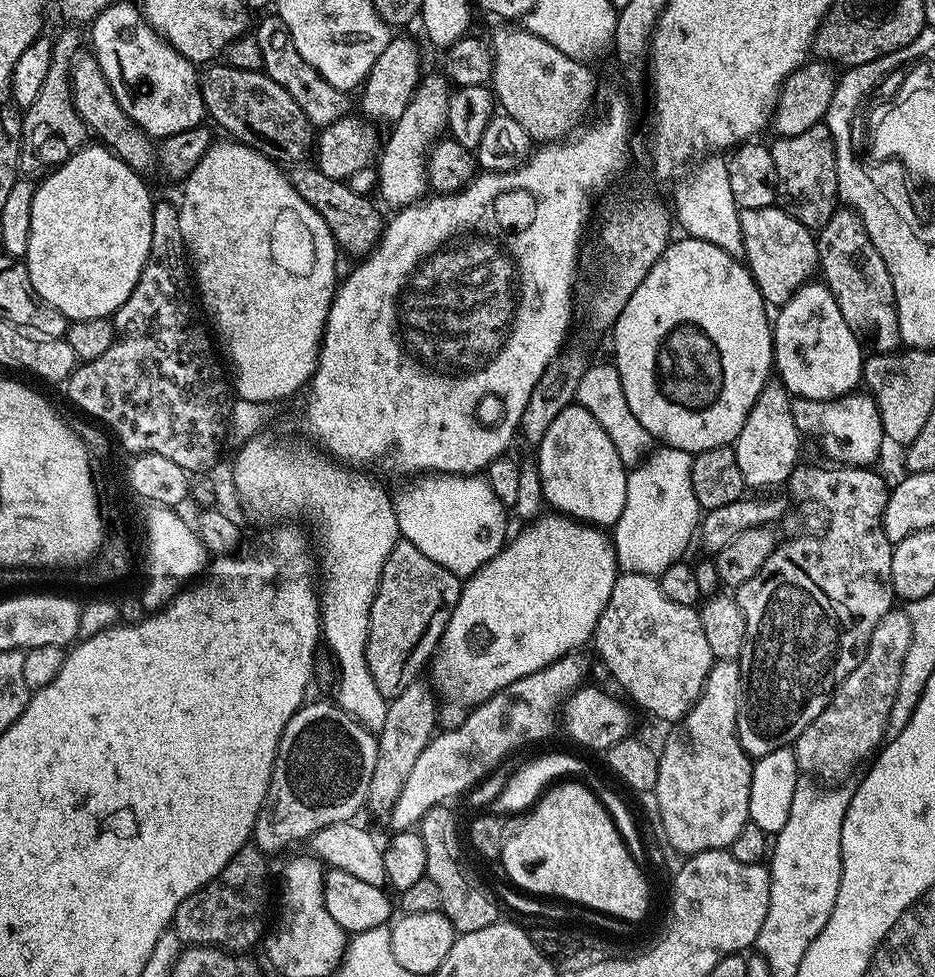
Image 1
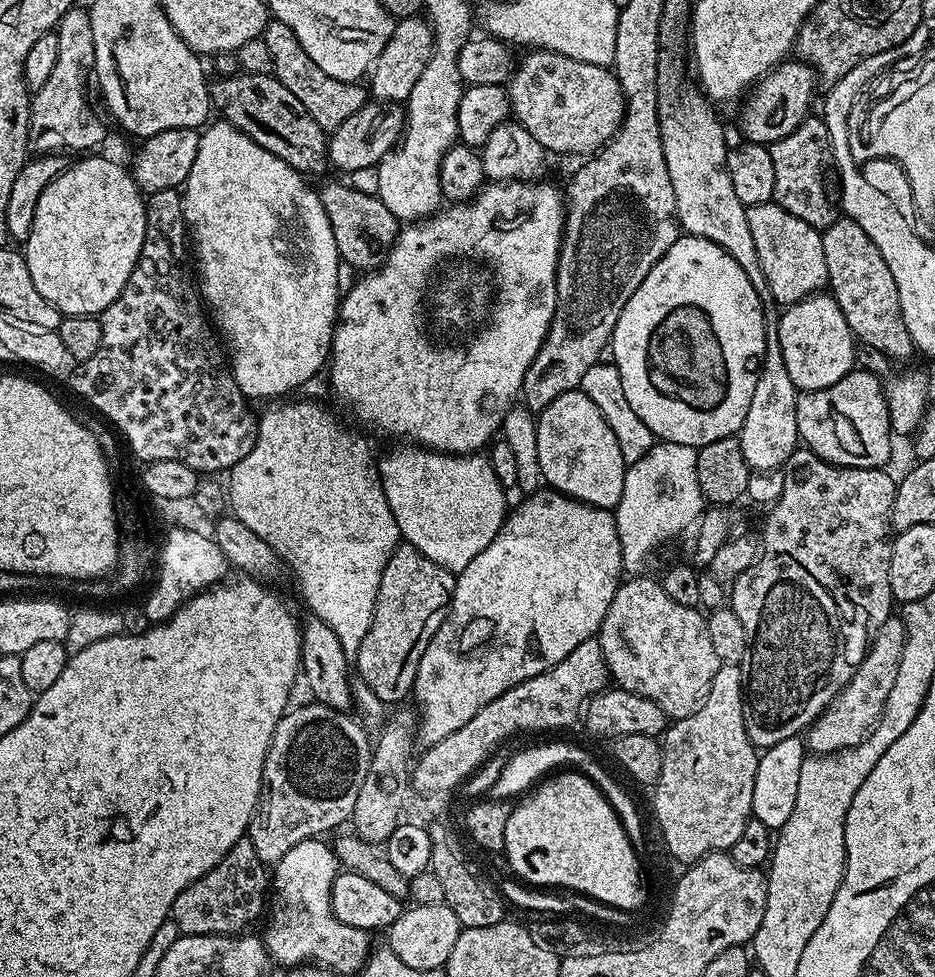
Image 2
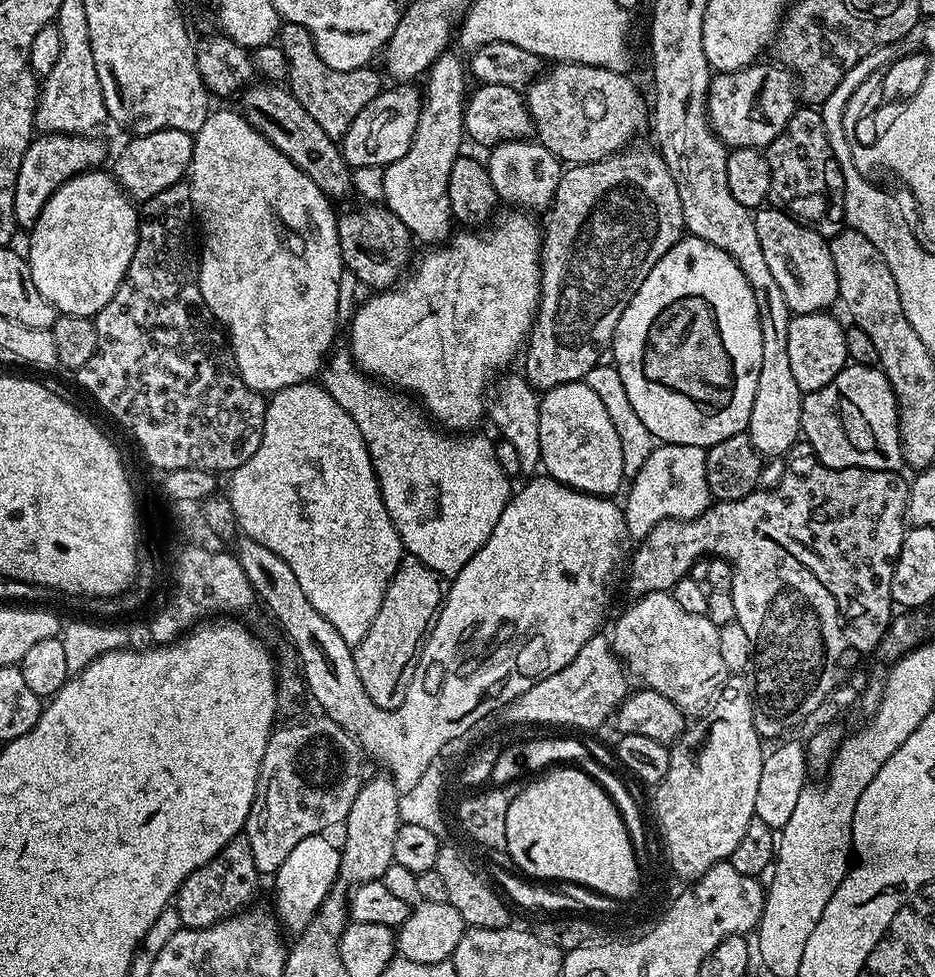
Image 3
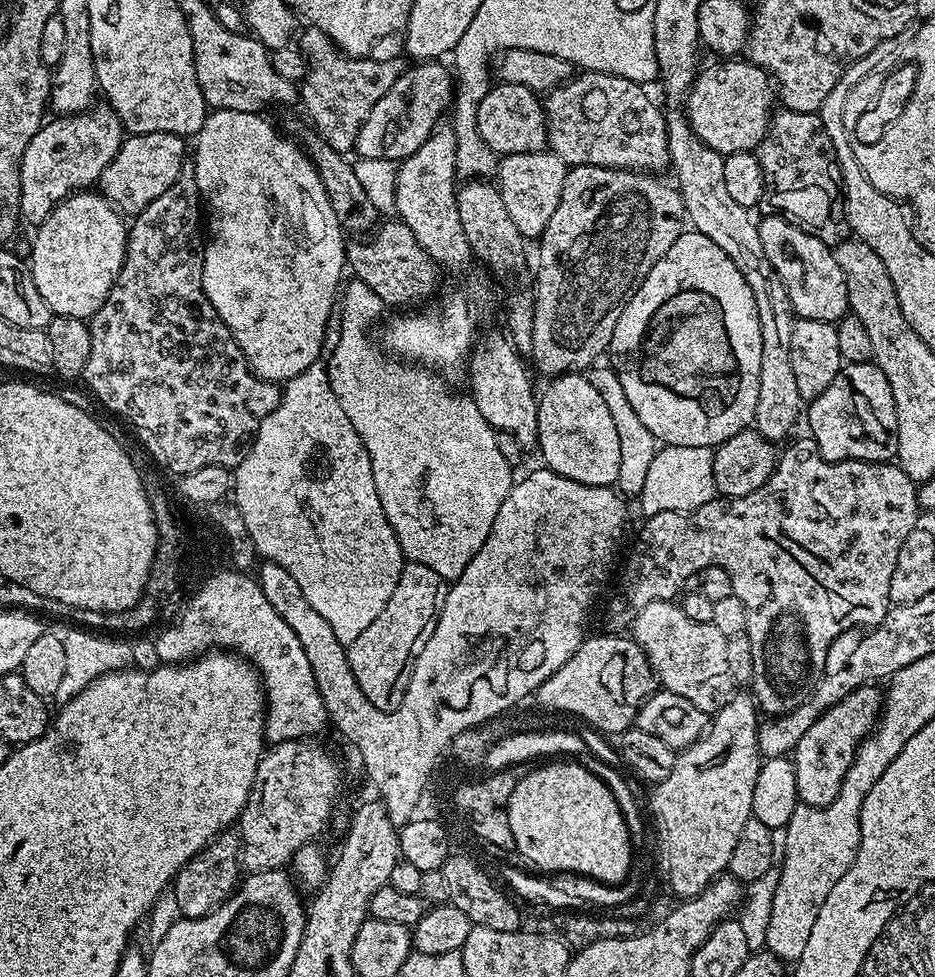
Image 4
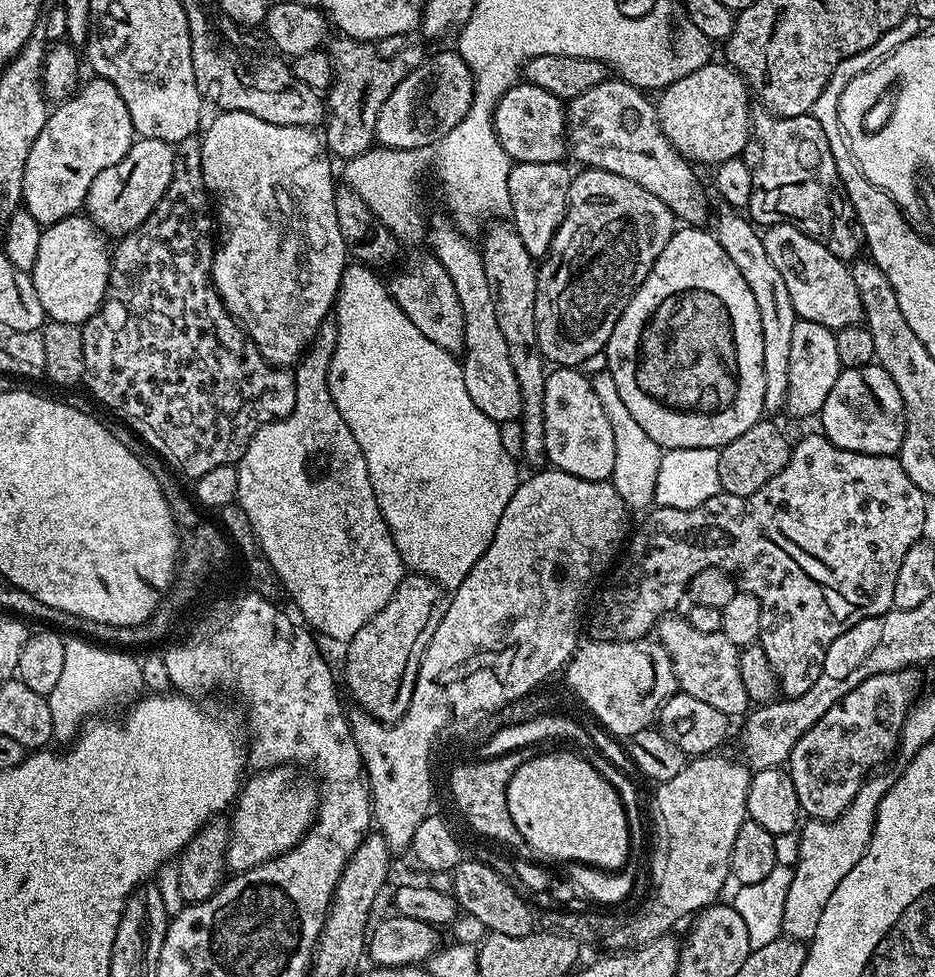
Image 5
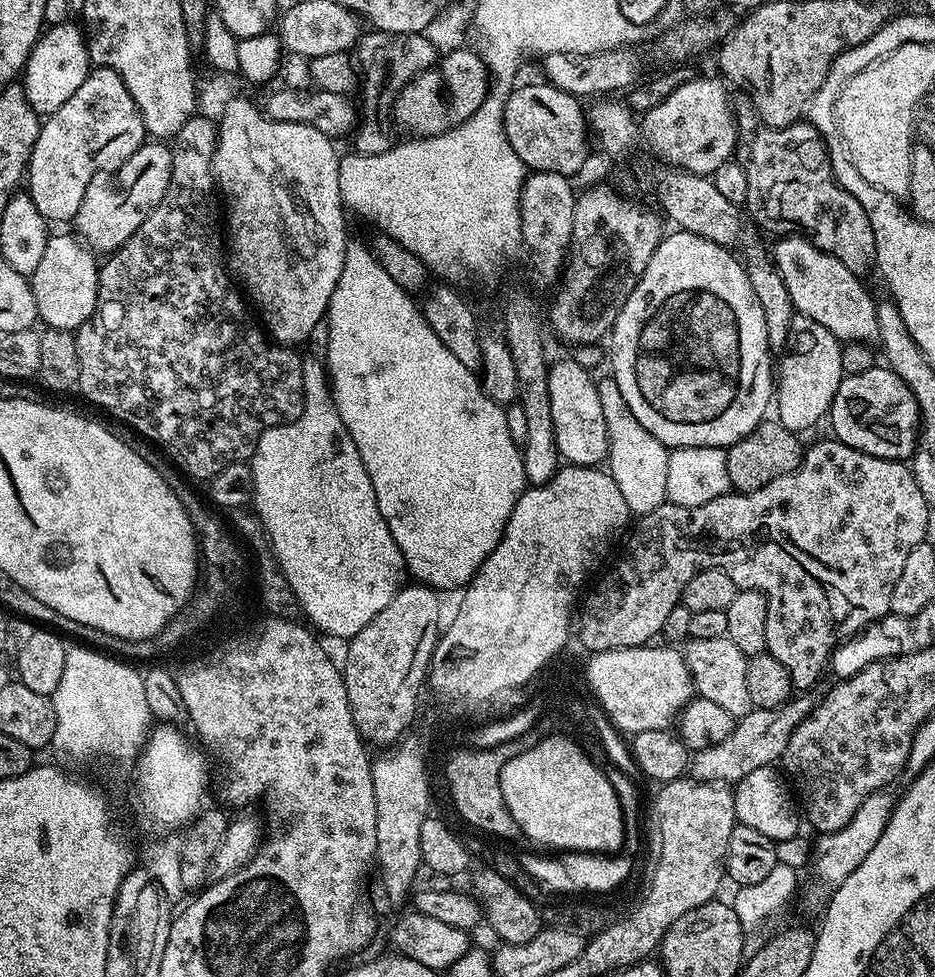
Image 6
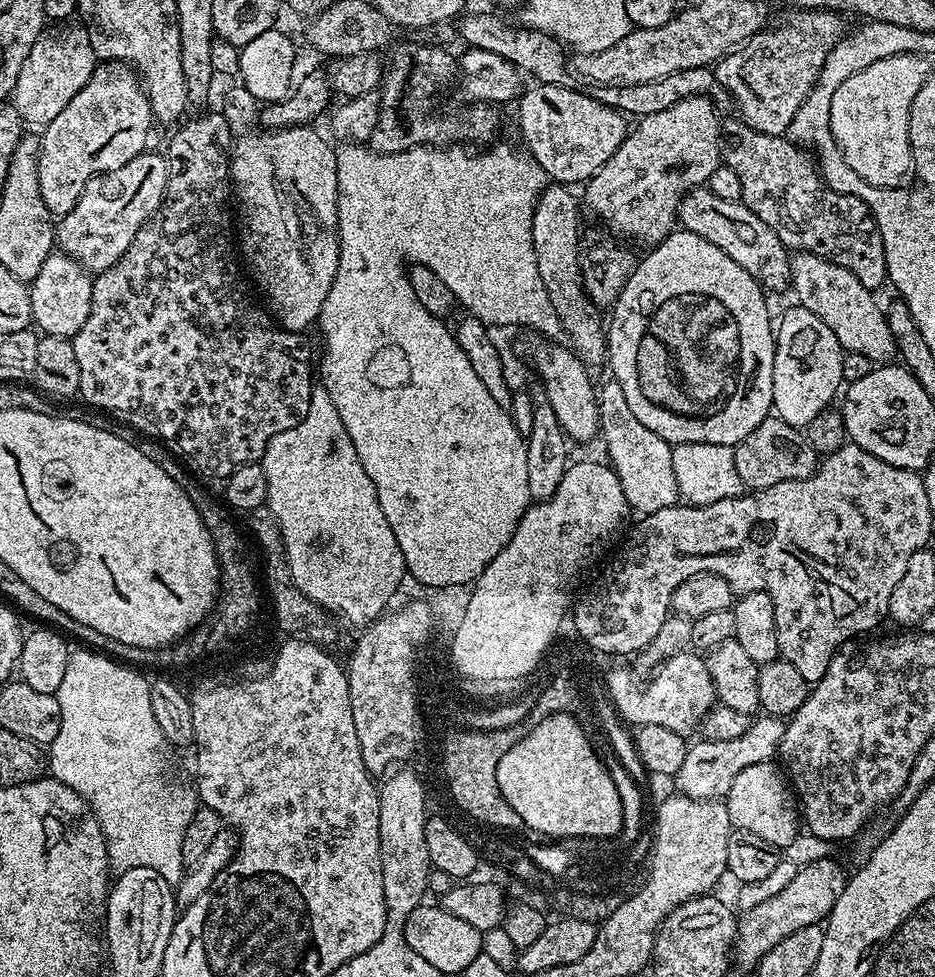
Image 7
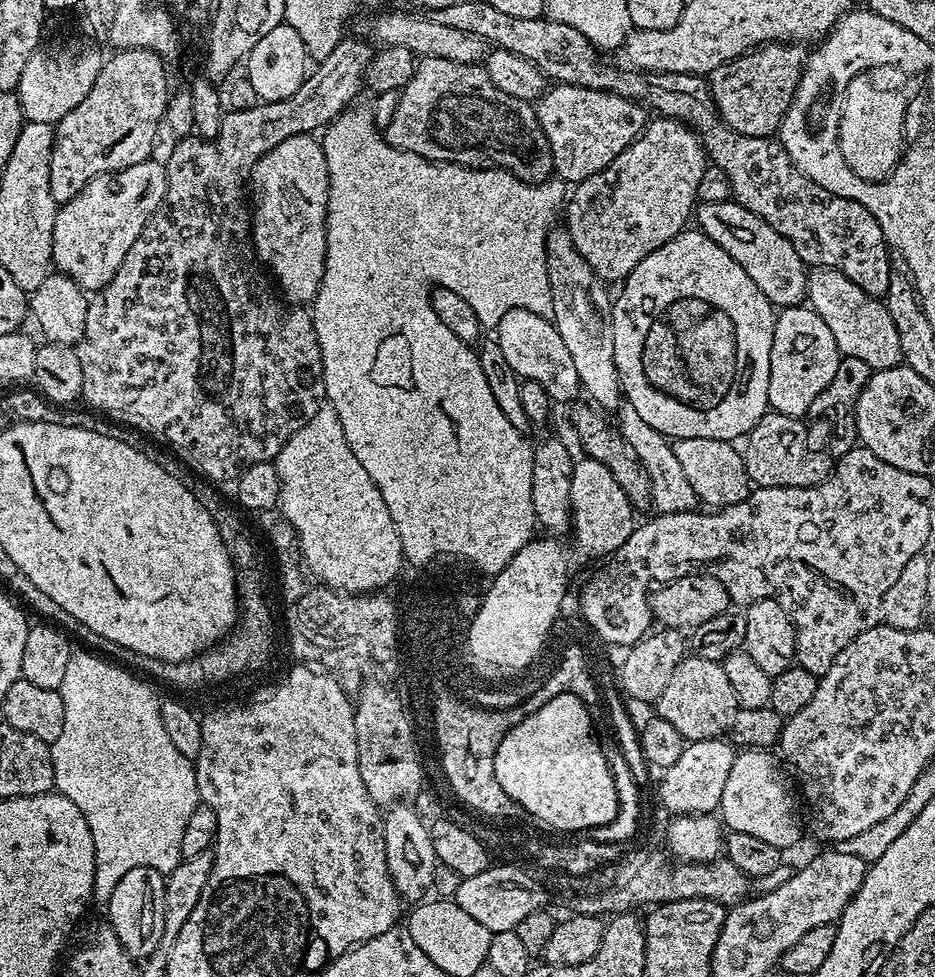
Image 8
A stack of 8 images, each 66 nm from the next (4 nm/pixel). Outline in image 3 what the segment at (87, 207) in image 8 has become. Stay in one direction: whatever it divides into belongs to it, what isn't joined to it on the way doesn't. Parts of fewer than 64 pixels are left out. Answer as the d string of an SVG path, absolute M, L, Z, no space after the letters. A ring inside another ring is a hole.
M158 130L145 136L133 135L131 139L116 160L114 175L133 201L143 202L154 198L154 194L181 183L187 177L192 160L193 133L186 130Z

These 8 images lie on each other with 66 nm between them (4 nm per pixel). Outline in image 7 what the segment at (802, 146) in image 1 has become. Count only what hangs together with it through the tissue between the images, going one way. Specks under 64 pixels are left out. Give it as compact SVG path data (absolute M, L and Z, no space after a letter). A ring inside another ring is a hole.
M736 122L732 128L733 144L725 143L722 148L723 163L738 174L742 181L740 200L766 222L778 234L781 242L790 250L809 252L815 256L826 258L854 274L862 282L862 286L879 290L885 287L888 271L882 246L882 234L878 230L876 220L866 204L857 196L844 196L835 192L830 185L824 183L813 157L798 144L793 144L787 135L767 136L755 132L749 124Z

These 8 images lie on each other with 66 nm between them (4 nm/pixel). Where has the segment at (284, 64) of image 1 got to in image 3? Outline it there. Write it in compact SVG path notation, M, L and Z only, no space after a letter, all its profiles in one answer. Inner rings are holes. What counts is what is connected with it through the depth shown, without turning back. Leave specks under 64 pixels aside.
M281 23L278 45L288 59L287 87L294 98L306 106L306 114L310 114L310 118L314 118L314 122L318 122L318 126L322 126L322 130L334 138L342 138L346 130L350 130L350 122L354 122L354 118L358 118L358 114L382 90L375 67L365 66L349 72L339 72L326 66L312 45L312 36L302 26Z

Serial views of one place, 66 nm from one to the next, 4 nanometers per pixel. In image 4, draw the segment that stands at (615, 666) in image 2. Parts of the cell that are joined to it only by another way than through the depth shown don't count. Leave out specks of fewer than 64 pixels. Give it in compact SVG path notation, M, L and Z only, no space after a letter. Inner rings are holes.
M671 600L650 602L630 625L631 639L640 645L652 663L656 679L666 691L681 695L699 710L714 714L734 695L734 681L726 658L728 637L712 623L694 621Z

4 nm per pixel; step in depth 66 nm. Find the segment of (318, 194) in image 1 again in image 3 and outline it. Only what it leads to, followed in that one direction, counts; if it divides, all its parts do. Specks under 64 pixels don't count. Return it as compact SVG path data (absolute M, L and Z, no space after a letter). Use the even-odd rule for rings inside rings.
M368 202L363 206L365 208L352 208L349 212L341 211L337 215L340 257L344 259L345 269L351 275L353 272L362 283L369 284L372 290L393 287L405 275L413 259L414 237L389 208L376 202Z

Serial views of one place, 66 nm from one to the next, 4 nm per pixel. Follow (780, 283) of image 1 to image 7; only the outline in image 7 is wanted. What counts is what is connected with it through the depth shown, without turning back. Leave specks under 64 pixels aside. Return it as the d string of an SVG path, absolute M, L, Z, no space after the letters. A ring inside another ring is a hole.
M796 252L792 256L791 291L796 291L799 307L818 314L826 326L838 338L845 352L866 354L873 365L883 366L897 359L897 344L890 326L887 325L885 309L875 300L873 289L862 286L862 282L850 270L838 266L821 256L809 252Z

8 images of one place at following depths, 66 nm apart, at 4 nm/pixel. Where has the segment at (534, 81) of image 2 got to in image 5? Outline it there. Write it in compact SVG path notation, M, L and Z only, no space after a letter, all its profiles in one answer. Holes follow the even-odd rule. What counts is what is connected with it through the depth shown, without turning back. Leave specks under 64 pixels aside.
M605 78L600 84L569 99L566 104L566 139L570 156L584 168L601 168L610 174L622 174L630 182L638 182L642 190L650 190L656 198L662 198L676 216L677 221L688 226L704 226L708 220L708 196L696 181L693 165L677 152L666 138L656 113L655 103L647 100L641 89L628 84L622 78Z

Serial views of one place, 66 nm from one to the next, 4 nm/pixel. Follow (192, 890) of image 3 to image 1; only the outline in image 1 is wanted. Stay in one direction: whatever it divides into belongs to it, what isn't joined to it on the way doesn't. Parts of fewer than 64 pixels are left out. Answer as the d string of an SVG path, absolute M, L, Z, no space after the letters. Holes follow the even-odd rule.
M255 843L243 844L213 880L184 899L176 907L171 922L181 945L218 948L233 954L243 953L248 950L244 948L252 948L255 944L257 947L266 932L268 860Z

